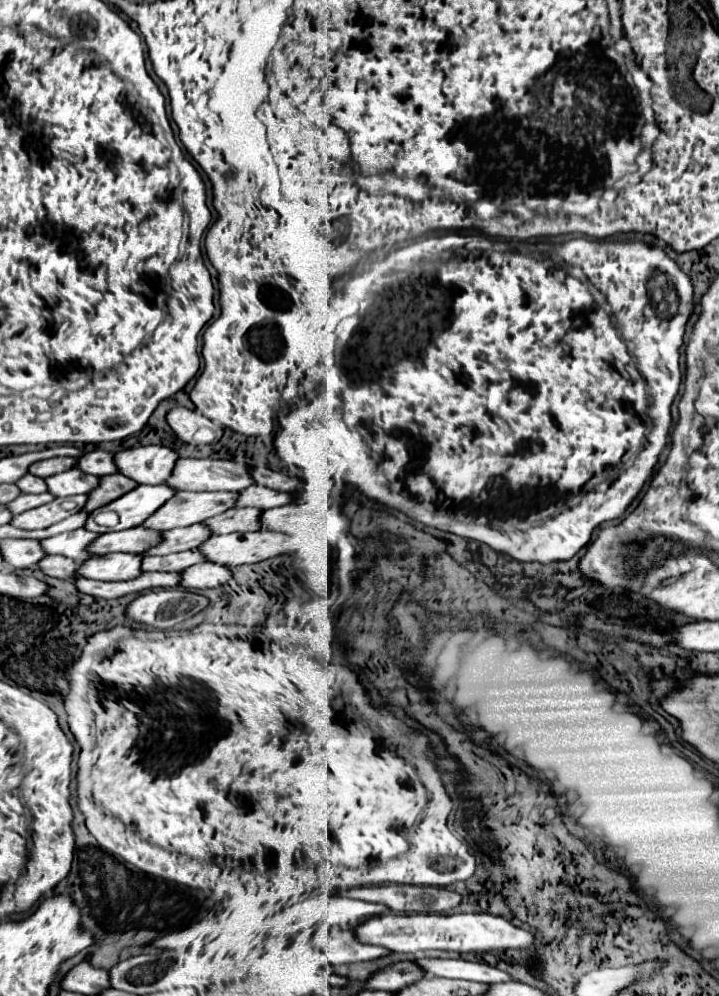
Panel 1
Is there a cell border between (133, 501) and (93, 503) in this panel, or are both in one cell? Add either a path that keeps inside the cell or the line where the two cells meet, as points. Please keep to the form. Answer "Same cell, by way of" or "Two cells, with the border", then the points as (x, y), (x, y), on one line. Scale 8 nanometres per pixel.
Two cells, with the border (100, 508), (121, 498), (124, 494), (128, 494), (128, 492), (131, 492), (139, 485)

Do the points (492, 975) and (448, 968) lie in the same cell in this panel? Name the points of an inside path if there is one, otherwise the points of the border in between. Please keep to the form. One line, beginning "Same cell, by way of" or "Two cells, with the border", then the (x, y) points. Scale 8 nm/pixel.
Same cell, by way of (471, 971)

